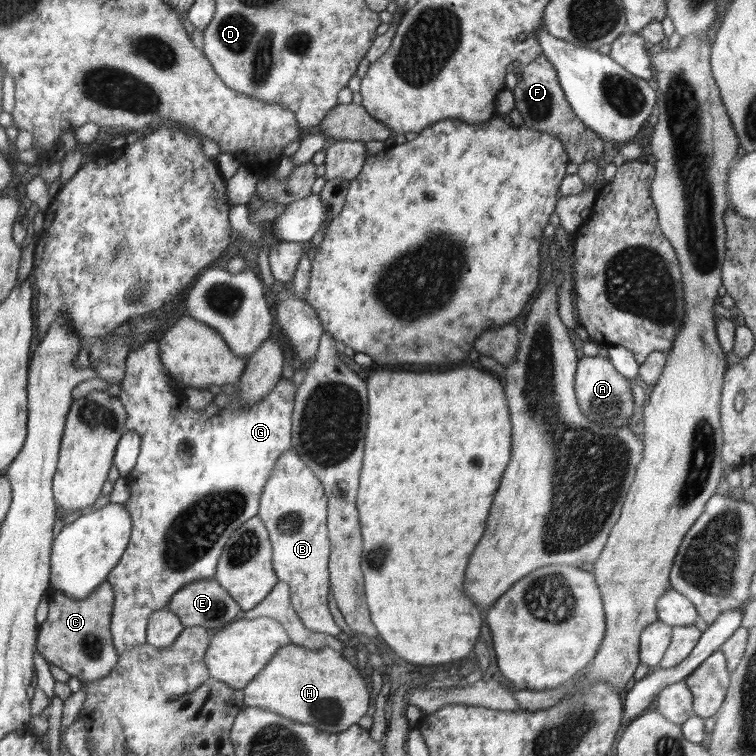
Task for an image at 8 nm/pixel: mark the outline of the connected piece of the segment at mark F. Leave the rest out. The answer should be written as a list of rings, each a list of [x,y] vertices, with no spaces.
[[[543,54],[523,65],[520,80],[517,80],[512,92],[515,108],[524,119],[523,126],[555,136],[563,144],[570,163],[578,165],[583,162],[597,163],[602,158],[604,141],[574,114],[560,86],[556,69]]]

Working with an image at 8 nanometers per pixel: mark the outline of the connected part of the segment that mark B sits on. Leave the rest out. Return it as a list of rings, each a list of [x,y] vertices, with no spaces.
[[[290,448],[276,461],[260,498],[260,520],[266,524],[278,580],[288,583],[291,603],[302,624],[314,632],[338,636],[341,632],[328,609],[329,543],[327,496],[316,475]]]

